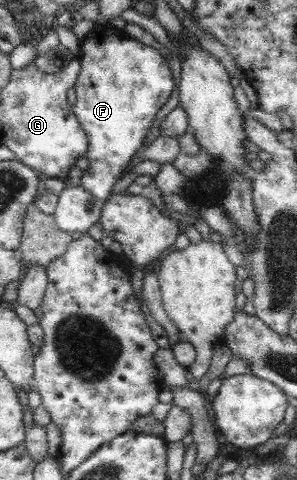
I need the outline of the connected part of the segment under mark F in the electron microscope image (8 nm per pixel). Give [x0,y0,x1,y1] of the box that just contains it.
[72,24,177,201]

